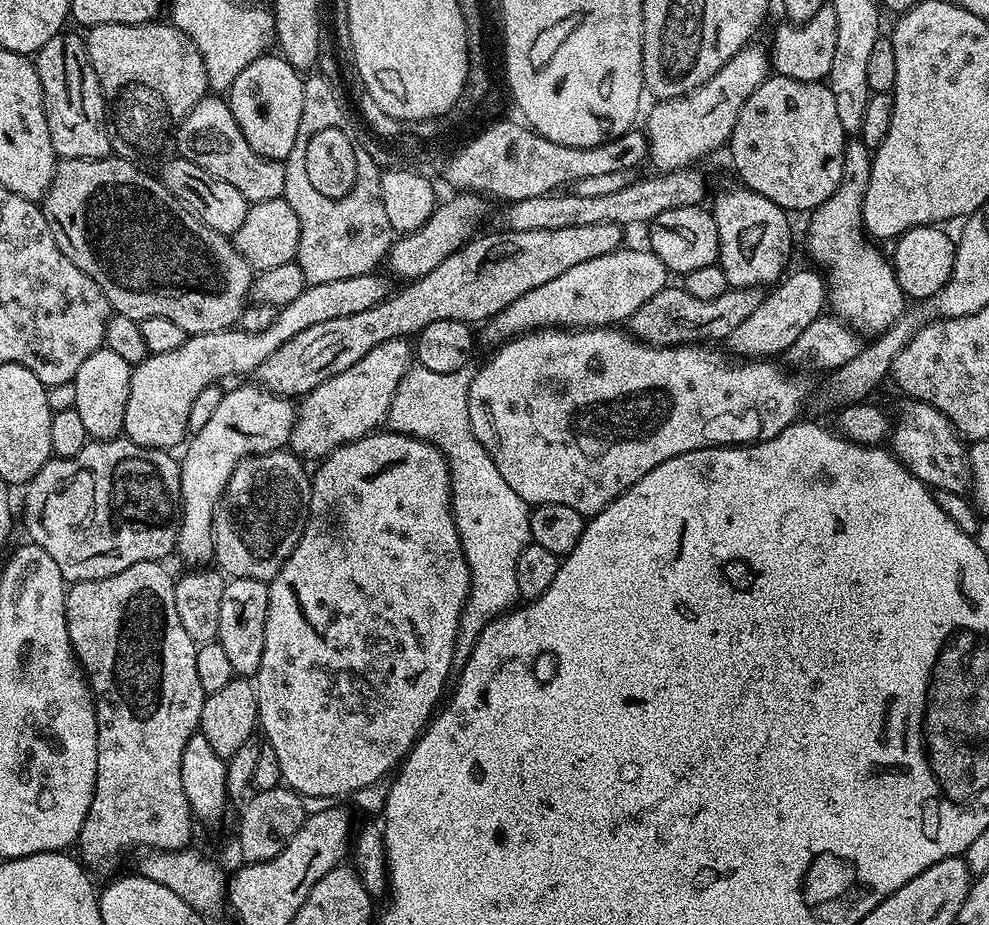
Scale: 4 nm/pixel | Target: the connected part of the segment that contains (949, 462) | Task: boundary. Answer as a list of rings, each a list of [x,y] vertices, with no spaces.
[[[911,398],[903,401],[900,413],[890,428],[890,451],[901,464],[929,489],[967,493],[970,488],[968,448],[956,428],[934,406]]]

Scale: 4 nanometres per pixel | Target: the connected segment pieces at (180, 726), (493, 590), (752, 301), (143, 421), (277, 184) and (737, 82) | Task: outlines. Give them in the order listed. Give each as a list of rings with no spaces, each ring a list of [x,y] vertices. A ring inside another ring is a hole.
[[[155,560],[138,562],[134,566],[126,566],[118,574],[110,574],[110,578],[101,580],[81,580],[73,583],[67,589],[64,597],[66,606],[66,622],[72,649],[76,652],[76,659],[84,670],[89,688],[92,689],[92,698],[96,706],[96,737],[98,738],[98,774],[94,786],[94,798],[90,802],[90,810],[86,814],[86,822],[80,831],[78,841],[78,856],[89,869],[108,868],[123,852],[131,848],[135,850],[147,850],[149,848],[165,848],[171,852],[179,852],[181,848],[189,847],[188,839],[192,836],[192,824],[194,817],[192,807],[188,804],[186,790],[182,790],[182,750],[186,750],[186,742],[197,735],[200,727],[200,715],[204,705],[206,693],[202,690],[202,682],[198,682],[198,670],[196,669],[196,645],[186,634],[182,621],[178,618],[178,610],[174,607],[174,580],[164,569],[163,563]]]
[[[409,367],[408,373],[398,382],[398,390],[390,402],[386,417],[387,427],[391,431],[416,436],[427,444],[435,444],[446,454],[448,475],[452,482],[452,517],[472,579],[468,601],[464,603],[460,615],[460,635],[456,638],[455,651],[460,654],[467,654],[473,642],[479,638],[480,631],[517,603],[520,596],[516,569],[518,554],[522,554],[524,547],[530,543],[532,534],[528,517],[530,505],[518,498],[514,490],[510,490],[506,478],[498,474],[494,458],[490,458],[482,442],[474,438],[468,413],[471,381],[471,375],[464,370],[438,374],[438,370]],[[451,400],[452,408],[456,411],[456,436],[452,432],[444,432],[444,404]]]
[[[669,286],[658,290],[654,298],[642,302],[638,310],[626,321],[631,335],[643,344],[652,344],[655,348],[675,348],[678,344],[708,342],[708,339],[727,341],[730,334],[758,307],[765,293],[759,288],[733,288],[718,294],[718,298],[694,298],[683,286]]]
[[[380,275],[338,278],[334,282],[307,285],[298,298],[277,311],[274,322],[270,322],[266,330],[225,330],[201,336],[189,335],[178,350],[148,355],[132,369],[123,435],[143,448],[172,450],[175,444],[183,445],[189,435],[190,406],[194,406],[194,398],[198,398],[206,386],[223,381],[223,376],[232,376],[235,372],[255,373],[256,368],[266,362],[274,350],[278,350],[278,346],[290,342],[294,334],[302,334],[302,330],[318,326],[318,322],[346,318],[346,314],[362,314],[362,310],[378,306],[378,302],[390,295],[389,277]]]
[[[209,94],[199,100],[183,120],[175,125],[176,148],[181,157],[206,170],[219,180],[230,182],[238,194],[242,194],[252,204],[278,200],[284,195],[284,166],[281,161],[268,160],[250,150],[250,142],[242,138],[242,130],[238,130],[238,122],[234,122],[234,114],[228,107],[227,99],[216,94]]]
[[[749,42],[738,50],[738,54],[734,54],[734,58],[730,58],[730,62],[726,62],[726,66],[722,66],[722,70],[718,70],[718,74],[714,74],[714,78],[710,78],[705,84],[695,88],[693,92],[688,92],[684,96],[676,96],[672,100],[653,103],[653,108],[648,112],[648,128],[646,127],[647,159],[656,167],[653,169],[660,174],[679,172],[681,168],[695,165],[695,160],[702,159],[707,152],[712,152],[715,148],[722,147],[723,144],[725,147],[731,141],[734,122],[738,122],[738,114],[746,98],[750,98],[750,94],[754,94],[754,90],[758,90],[758,86],[762,86],[762,82],[768,79],[769,75],[769,53],[765,49],[763,52],[756,42]]]

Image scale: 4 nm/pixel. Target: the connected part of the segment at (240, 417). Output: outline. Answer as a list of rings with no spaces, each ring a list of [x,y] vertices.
[[[249,382],[249,384],[242,385],[241,388],[234,389],[233,392],[225,391],[222,402],[218,402],[218,406],[214,409],[214,414],[207,420],[206,426],[202,426],[202,430],[198,430],[187,441],[186,447],[183,449],[183,451],[185,450],[184,456],[182,455],[180,460],[180,527],[176,530],[174,552],[177,557],[180,555],[188,566],[208,566],[213,563],[214,510],[226,488],[226,482],[230,480],[230,474],[234,474],[236,467],[247,456],[261,456],[267,452],[283,449],[292,433],[292,427],[296,421],[296,410],[297,405],[289,397],[276,396],[267,388]]]

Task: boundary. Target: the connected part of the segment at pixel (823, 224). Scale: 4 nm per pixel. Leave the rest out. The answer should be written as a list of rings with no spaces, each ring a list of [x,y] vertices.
[[[858,138],[849,139],[844,145],[840,184],[826,202],[814,209],[810,216],[812,221],[808,224],[808,252],[813,260],[811,263],[826,273],[827,307],[836,319],[844,321],[853,332],[864,338],[875,338],[885,332],[904,314],[906,307],[906,297],[898,286],[891,259],[876,249],[879,247],[869,239],[864,230],[862,206],[866,186],[870,186],[871,169],[870,149]]]

